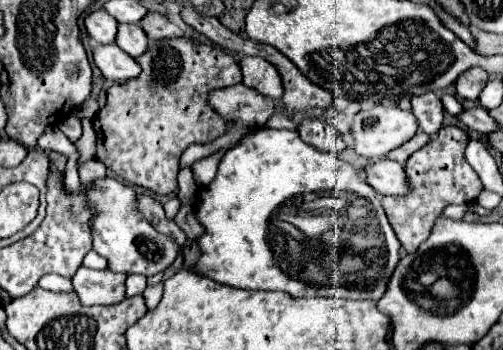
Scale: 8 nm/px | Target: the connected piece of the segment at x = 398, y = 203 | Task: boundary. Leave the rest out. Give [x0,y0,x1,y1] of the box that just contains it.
[382,126,482,254]

